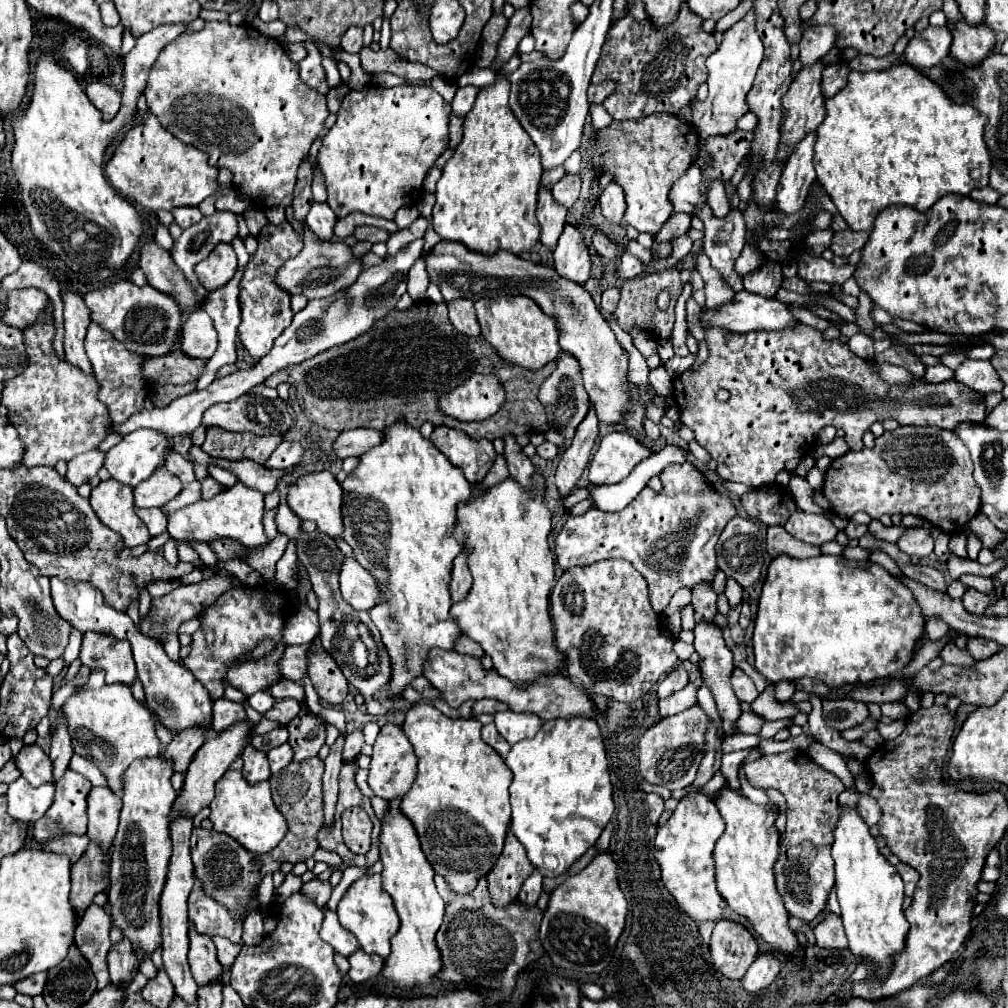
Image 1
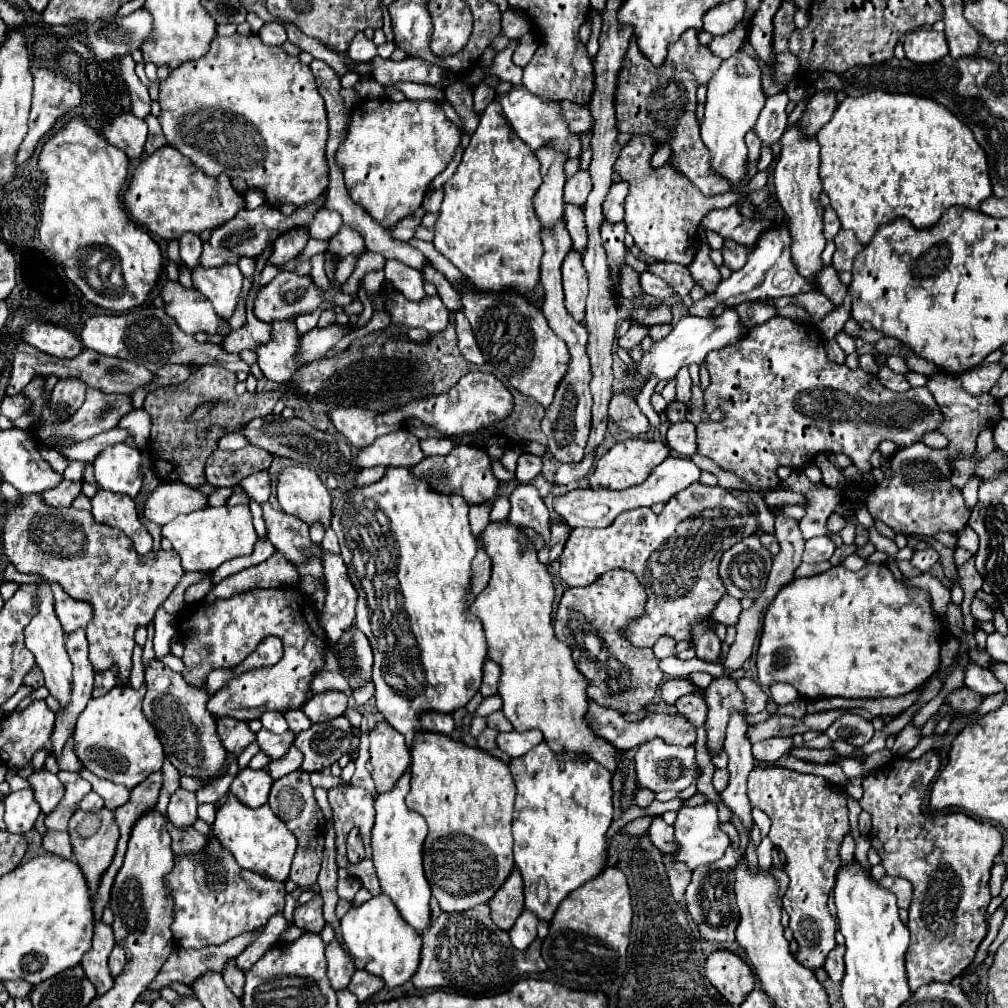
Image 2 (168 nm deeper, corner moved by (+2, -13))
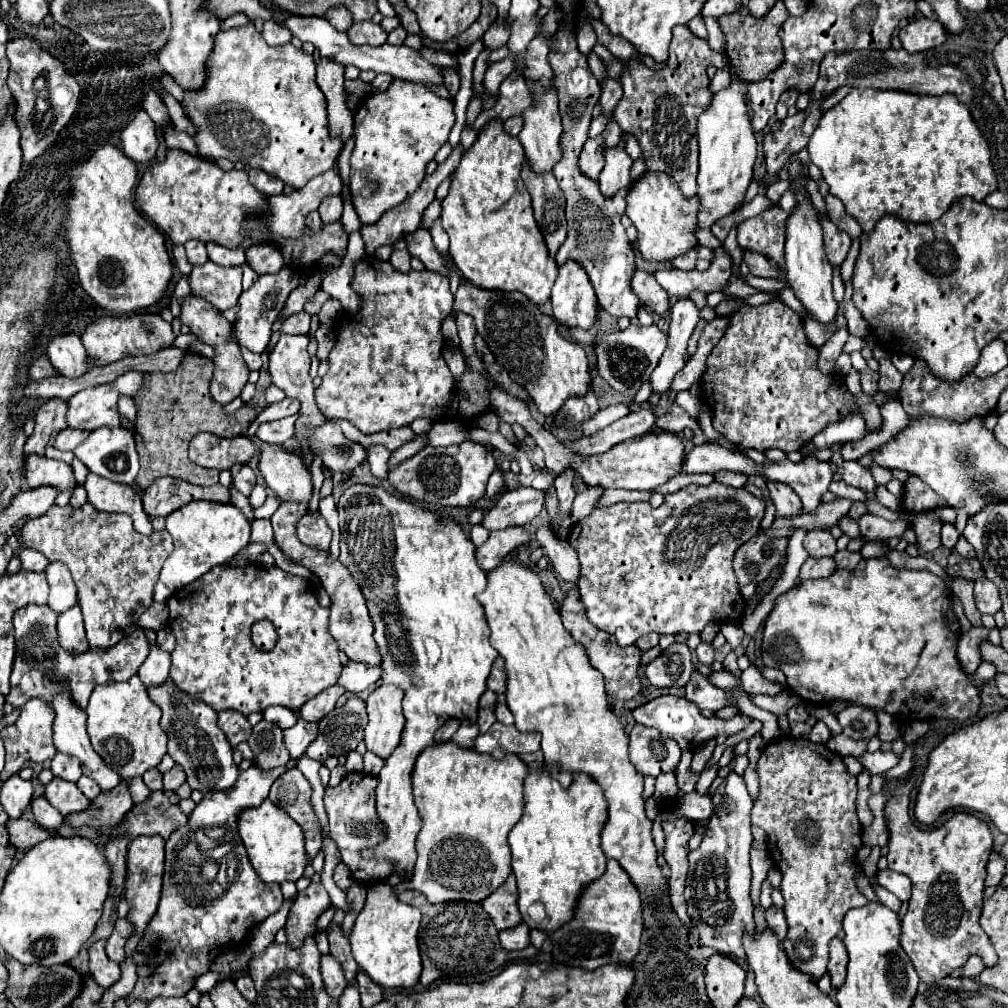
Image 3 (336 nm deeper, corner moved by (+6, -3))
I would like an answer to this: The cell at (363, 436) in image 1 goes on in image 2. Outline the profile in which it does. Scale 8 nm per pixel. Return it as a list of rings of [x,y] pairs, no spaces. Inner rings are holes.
[[[405,428],[379,436],[373,444],[359,448],[355,456],[357,468],[371,466],[415,466],[425,454],[419,448],[419,440]]]

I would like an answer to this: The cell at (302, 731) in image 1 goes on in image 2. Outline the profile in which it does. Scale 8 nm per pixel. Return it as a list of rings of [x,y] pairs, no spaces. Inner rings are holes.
[[[339,716],[329,722],[311,724],[309,730],[297,734],[297,748],[305,756],[301,768],[305,772],[317,772],[337,762],[351,748],[349,730],[351,722],[345,716]]]

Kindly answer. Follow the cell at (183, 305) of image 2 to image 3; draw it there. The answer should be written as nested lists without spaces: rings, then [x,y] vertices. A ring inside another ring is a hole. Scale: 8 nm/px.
[[[189,296],[185,298],[183,306],[181,306],[181,322],[187,324],[191,328],[191,332],[205,344],[213,346],[215,350],[215,356],[213,356],[213,364],[215,364],[215,370],[213,370],[213,378],[211,378],[211,398],[217,402],[217,404],[229,404],[231,400],[235,400],[241,390],[245,388],[247,384],[247,378],[249,378],[249,368],[241,356],[241,348],[239,344],[233,340],[231,332],[233,332],[233,326],[221,316],[221,312],[217,312],[209,302],[205,302],[203,298],[195,298],[195,296]]]

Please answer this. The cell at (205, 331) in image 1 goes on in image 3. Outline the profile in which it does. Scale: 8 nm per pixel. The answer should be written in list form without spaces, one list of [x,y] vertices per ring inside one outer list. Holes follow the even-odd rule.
[[[125,372],[111,384],[95,386],[77,392],[69,400],[67,408],[67,428],[75,430],[95,430],[101,426],[115,428],[121,426],[117,416],[117,396],[133,396],[143,382],[141,372]]]

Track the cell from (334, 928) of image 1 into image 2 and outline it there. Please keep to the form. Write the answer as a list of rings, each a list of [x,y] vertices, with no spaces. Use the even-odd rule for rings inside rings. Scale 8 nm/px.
[[[337,940],[327,944],[325,958],[327,958],[327,976],[331,980],[333,990],[345,988],[355,972],[353,958],[349,954],[345,954],[345,950],[341,950],[341,944]]]

